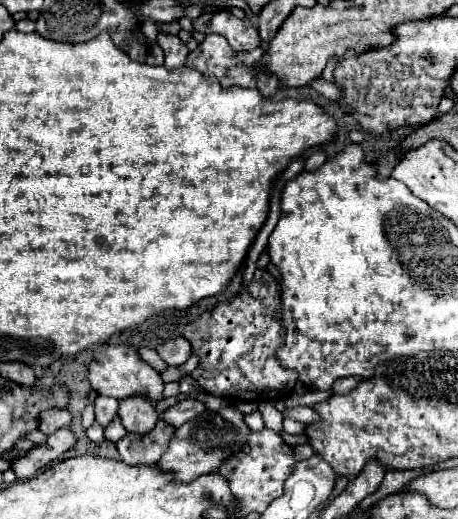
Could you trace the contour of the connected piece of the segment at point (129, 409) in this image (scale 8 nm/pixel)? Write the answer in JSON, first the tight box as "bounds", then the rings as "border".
{"bounds":[119,396,159,434],"border":[[[133,396],[119,402],[119,418],[127,432],[147,434],[159,420],[155,406],[145,396]]]}

